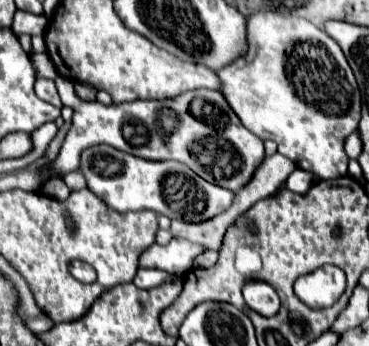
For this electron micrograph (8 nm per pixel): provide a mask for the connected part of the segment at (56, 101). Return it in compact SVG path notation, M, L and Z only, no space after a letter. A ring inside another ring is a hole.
M38 79L38 81L36 81L36 95L38 95L40 99L44 99L46 103L58 107L58 109L62 107L60 95L58 95L58 91L56 91L56 87L54 87L54 81L50 81L50 79Z

